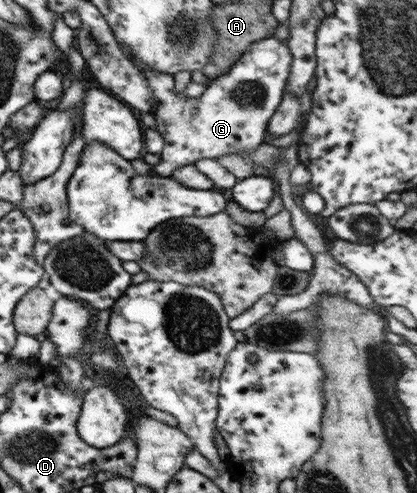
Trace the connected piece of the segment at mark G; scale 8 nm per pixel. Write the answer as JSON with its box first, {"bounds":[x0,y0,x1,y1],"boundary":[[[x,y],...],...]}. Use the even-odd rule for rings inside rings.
{"bounds":[142,38,292,177],"boundary":[[[262,38],[251,43],[248,49],[237,59],[236,63],[220,78],[208,79],[205,91],[198,98],[184,98],[173,93],[173,75],[165,74],[154,68],[142,69],[147,79],[153,99],[157,100],[157,111],[154,116],[156,127],[164,138],[164,149],[161,151],[160,163],[153,167],[154,174],[160,177],[172,177],[178,167],[194,165],[198,159],[215,159],[235,151],[255,149],[264,143],[264,134],[270,118],[275,114],[287,89],[287,77],[292,65],[292,54],[286,41],[276,38]]]}

